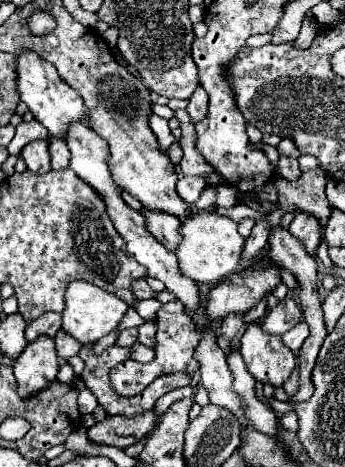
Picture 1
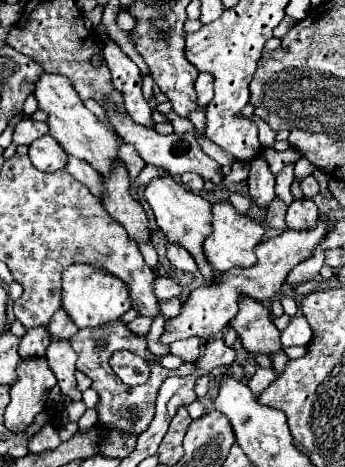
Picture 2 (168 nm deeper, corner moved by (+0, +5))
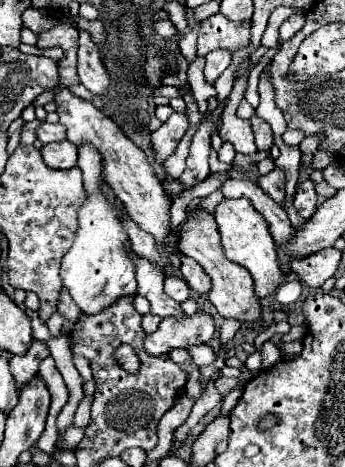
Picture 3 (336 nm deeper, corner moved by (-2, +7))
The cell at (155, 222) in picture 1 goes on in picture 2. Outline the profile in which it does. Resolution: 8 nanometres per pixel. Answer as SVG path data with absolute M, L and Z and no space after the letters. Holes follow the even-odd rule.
M167 242L167 258L169 258L171 266L177 268L177 270L183 270L183 272L195 272L197 270L197 264L195 264L193 256L177 244Z

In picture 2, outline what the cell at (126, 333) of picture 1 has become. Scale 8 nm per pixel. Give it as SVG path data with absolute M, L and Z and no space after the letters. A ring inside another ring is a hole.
M137 316L133 322L127 324L127 328L133 332L133 334L139 334L139 336L145 336L151 328L151 322L153 318L147 318L147 316Z

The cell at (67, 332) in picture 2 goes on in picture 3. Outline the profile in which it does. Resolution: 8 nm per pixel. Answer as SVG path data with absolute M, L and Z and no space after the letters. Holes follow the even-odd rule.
M63 288L61 290L61 296L59 296L59 302L57 302L57 312L65 318L65 320L69 320L69 322L77 322L83 314L79 312L79 308L75 306L75 302L71 300L71 296L67 296L67 290Z

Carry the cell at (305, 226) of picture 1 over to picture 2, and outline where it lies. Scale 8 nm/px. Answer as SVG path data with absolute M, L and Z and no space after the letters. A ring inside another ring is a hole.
M309 198L293 200L293 204L287 210L287 226L293 230L307 230L315 226L317 216L319 216L319 210L313 200Z

